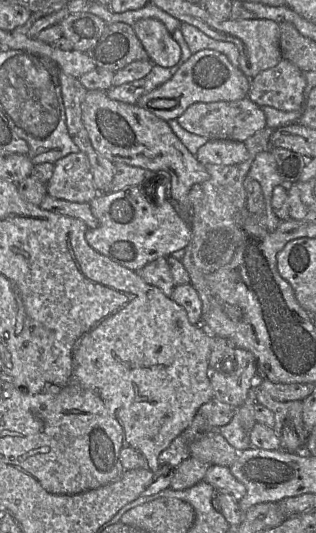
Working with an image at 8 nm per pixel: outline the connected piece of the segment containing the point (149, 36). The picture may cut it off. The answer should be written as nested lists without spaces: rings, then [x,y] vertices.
[[[141,19],[132,27],[154,64],[172,67],[179,62],[181,47],[160,20]]]

